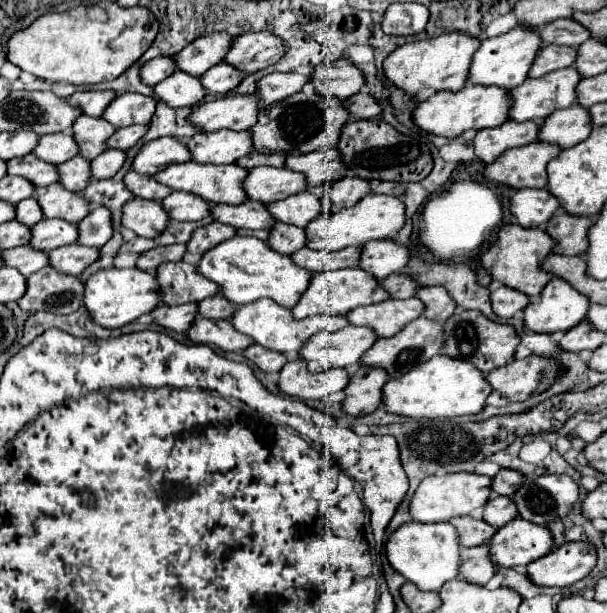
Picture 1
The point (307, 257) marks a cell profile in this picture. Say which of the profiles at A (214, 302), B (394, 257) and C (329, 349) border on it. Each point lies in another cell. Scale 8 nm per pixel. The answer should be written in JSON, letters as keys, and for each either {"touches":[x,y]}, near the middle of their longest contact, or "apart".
{"A":"apart","B":{"touches":[360,256]},"C":"apart"}

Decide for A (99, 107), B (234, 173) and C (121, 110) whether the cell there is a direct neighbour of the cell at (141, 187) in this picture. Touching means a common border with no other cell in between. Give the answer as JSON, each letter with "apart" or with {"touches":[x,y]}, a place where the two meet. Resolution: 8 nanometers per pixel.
{"A":"apart","B":{"touches":[163,183]},"C":"apart"}

